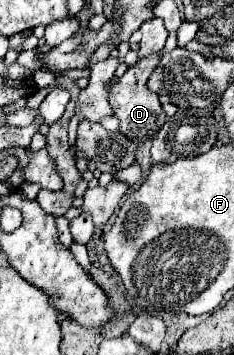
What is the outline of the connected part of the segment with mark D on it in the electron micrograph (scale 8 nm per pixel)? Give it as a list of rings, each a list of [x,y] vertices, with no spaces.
[[[153,54],[145,60],[139,60],[135,66],[130,66],[127,71],[117,79],[113,90],[109,92],[109,102],[114,116],[119,118],[119,130],[129,136],[133,142],[143,142],[149,136],[155,136],[157,130],[165,124],[165,112],[159,104],[159,96],[147,90],[147,80],[153,68],[159,64],[159,56]]]

